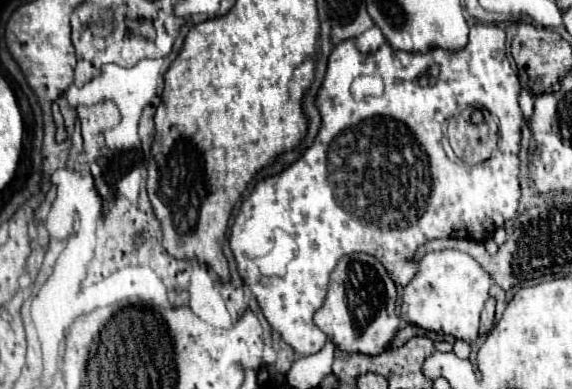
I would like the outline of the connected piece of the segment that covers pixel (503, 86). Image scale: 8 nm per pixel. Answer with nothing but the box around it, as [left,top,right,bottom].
[229,23,523,355]

